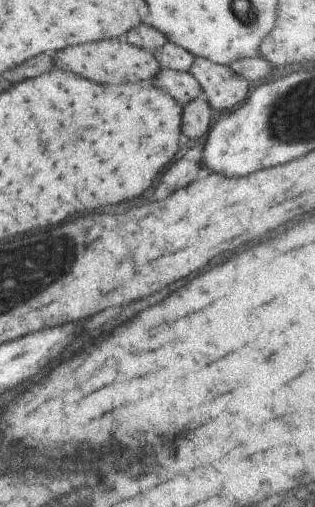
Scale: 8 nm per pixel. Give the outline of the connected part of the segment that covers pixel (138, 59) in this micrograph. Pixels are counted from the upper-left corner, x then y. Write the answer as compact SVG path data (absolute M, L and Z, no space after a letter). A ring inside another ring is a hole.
M99 40L99 42L91 42L91 44L81 44L81 46L71 46L65 48L63 52L57 52L53 56L55 66L63 68L63 70L71 70L83 78L95 80L99 84L121 84L121 82L137 82L143 78L153 78L159 72L159 64L157 60L141 50L141 48L133 48L127 42L121 40Z

